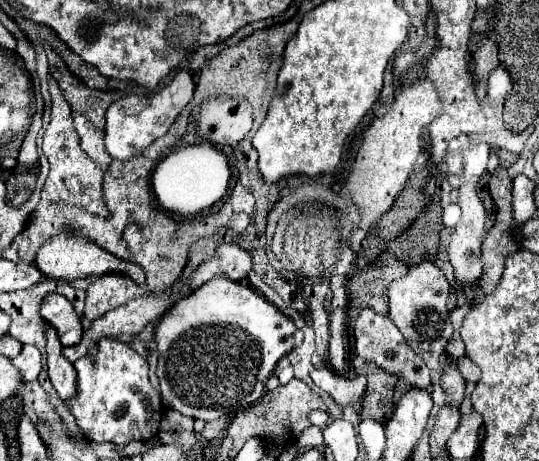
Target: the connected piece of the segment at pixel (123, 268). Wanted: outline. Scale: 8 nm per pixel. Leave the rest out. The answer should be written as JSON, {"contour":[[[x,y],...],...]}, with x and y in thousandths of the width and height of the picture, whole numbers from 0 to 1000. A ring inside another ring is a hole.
{"contour":[[[115,501],[111,510],[104,510],[104,518],[89,518],[89,527],[82,527],[82,536],[74,536],[74,544],[67,549],[67,579],[78,597],[85,597],[93,605],[111,605],[111,610],[137,610],[137,605],[156,605],[156,601],[171,601],[171,597],[223,592],[223,597],[245,601],[260,623],[271,618],[267,588],[260,575],[249,570],[249,584],[245,584],[245,570],[212,557],[208,549],[193,544],[189,536],[182,536],[178,527],[171,527],[163,518],[148,518],[148,510],[126,510],[126,501]]]}

